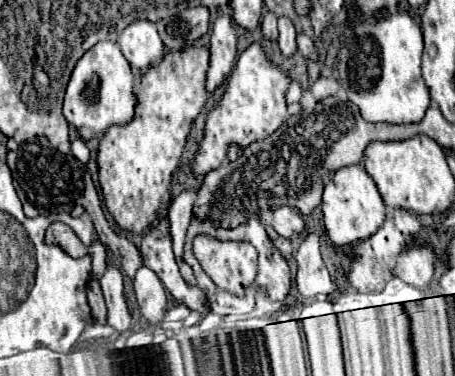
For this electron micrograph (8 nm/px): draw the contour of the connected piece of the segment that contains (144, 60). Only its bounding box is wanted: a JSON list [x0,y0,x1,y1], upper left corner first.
[117,20,163,72]

